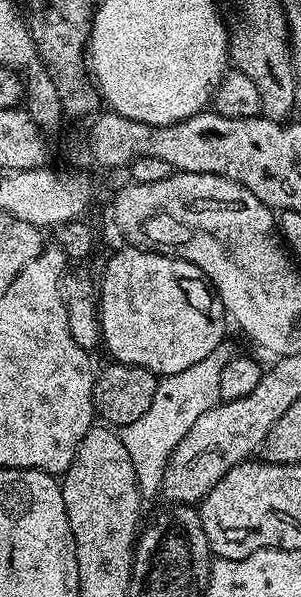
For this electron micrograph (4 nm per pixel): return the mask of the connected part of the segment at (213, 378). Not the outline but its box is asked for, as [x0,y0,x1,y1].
[121,346,232,497]

